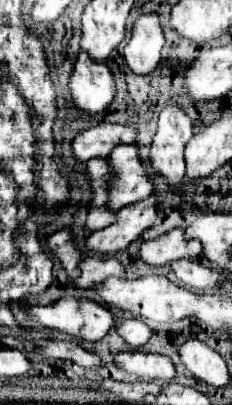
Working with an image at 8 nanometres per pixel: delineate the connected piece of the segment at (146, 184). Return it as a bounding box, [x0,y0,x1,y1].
[109,144,153,210]

